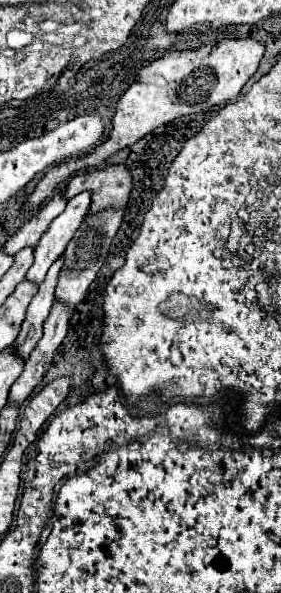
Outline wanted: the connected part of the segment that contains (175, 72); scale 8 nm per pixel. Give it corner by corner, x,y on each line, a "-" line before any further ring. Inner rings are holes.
225,39
215,45
205,45
195,51
169,51
161,59
143,67
135,79
135,83
125,91
125,95
117,103
117,111
113,117
113,129
105,143
95,147
81,159
69,159
51,167
45,177
37,183
35,191
27,197
23,211
31,213
41,203
45,203
65,181
69,181
75,173
85,171
89,167
101,165
105,159
115,155
119,149
133,145
137,139
159,127
161,123
171,123
177,117
193,115
205,111
215,105
223,105
235,99
245,83
253,77
263,57
265,45
251,39

